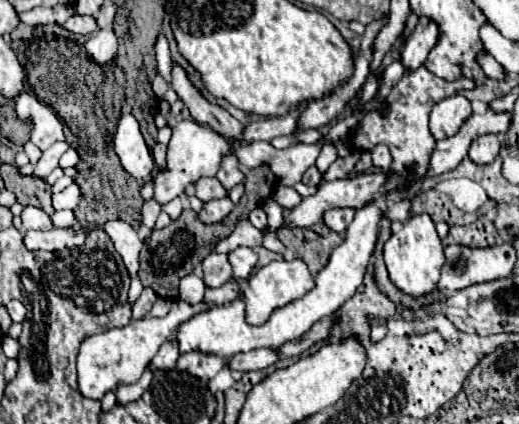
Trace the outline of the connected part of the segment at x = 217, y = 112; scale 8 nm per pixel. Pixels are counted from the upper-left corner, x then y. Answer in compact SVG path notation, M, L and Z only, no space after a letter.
M174 65L172 69L172 85L178 95L178 99L188 107L192 119L196 123L204 123L206 127L212 127L212 131L220 131L220 135L228 135L228 139L236 139L240 131L244 131L246 125L242 125L238 119L234 119L228 111L220 109L218 105L208 103L188 81L182 67Z

